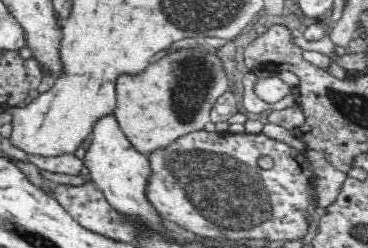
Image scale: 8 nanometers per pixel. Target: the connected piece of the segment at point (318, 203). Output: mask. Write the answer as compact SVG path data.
M307 148L305 149L305 156L314 171L312 184L315 207L324 209L336 199L338 190L347 178L347 174L336 169L319 151Z

